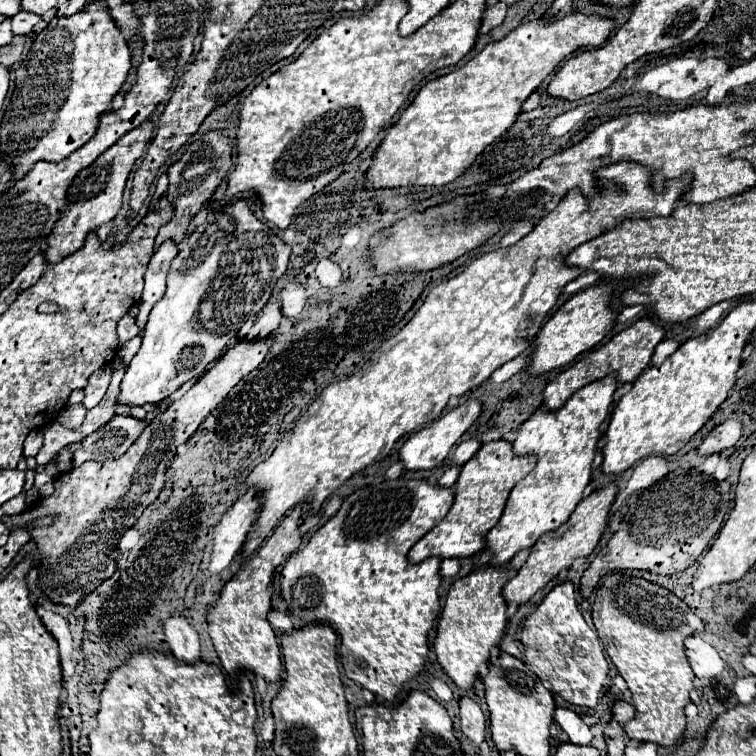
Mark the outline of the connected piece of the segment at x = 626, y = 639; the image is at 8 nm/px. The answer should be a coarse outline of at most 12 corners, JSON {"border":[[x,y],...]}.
{"border":[[604,576],[592,620],[636,716],[628,738],[672,746],[704,622],[670,590]]}

